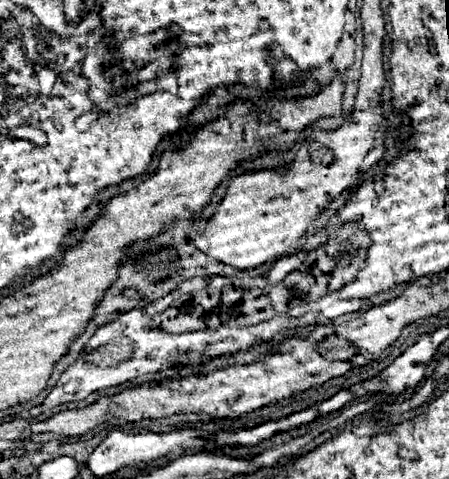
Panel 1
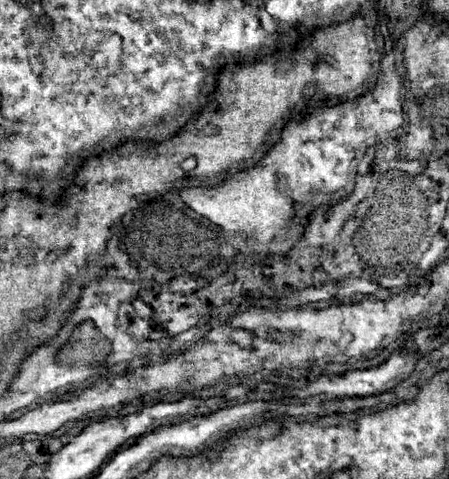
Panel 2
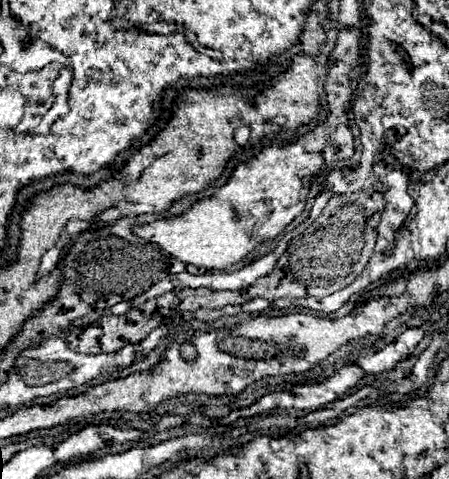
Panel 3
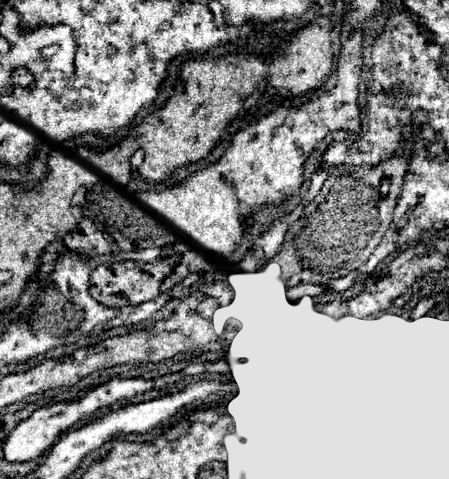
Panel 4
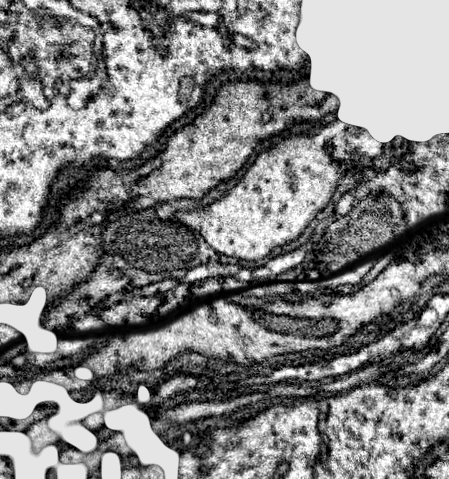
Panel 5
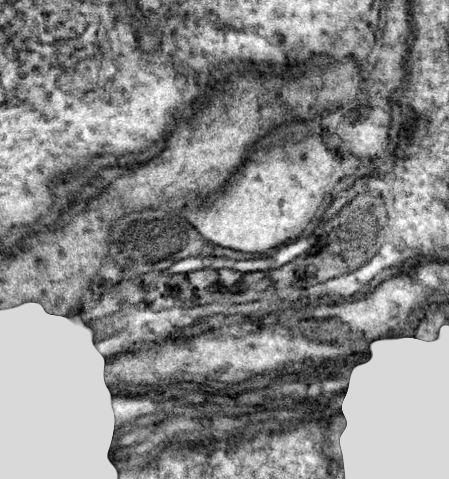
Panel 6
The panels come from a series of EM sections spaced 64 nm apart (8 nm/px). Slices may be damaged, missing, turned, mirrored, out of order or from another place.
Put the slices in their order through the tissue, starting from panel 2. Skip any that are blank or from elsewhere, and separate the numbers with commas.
2, 4, 3, 5, 6, 1

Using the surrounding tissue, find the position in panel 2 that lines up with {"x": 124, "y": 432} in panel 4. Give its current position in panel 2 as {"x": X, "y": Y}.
{"x": 171, "y": 455}

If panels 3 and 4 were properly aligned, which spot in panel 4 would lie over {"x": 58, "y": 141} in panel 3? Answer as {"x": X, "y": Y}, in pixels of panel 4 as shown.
{"x": 74, "y": 114}

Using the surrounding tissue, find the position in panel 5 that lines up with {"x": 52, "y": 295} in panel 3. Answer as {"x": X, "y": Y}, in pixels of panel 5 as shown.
{"x": 73, "y": 265}

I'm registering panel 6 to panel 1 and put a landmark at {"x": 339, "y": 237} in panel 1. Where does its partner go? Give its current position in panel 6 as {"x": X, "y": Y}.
{"x": 350, "y": 223}

